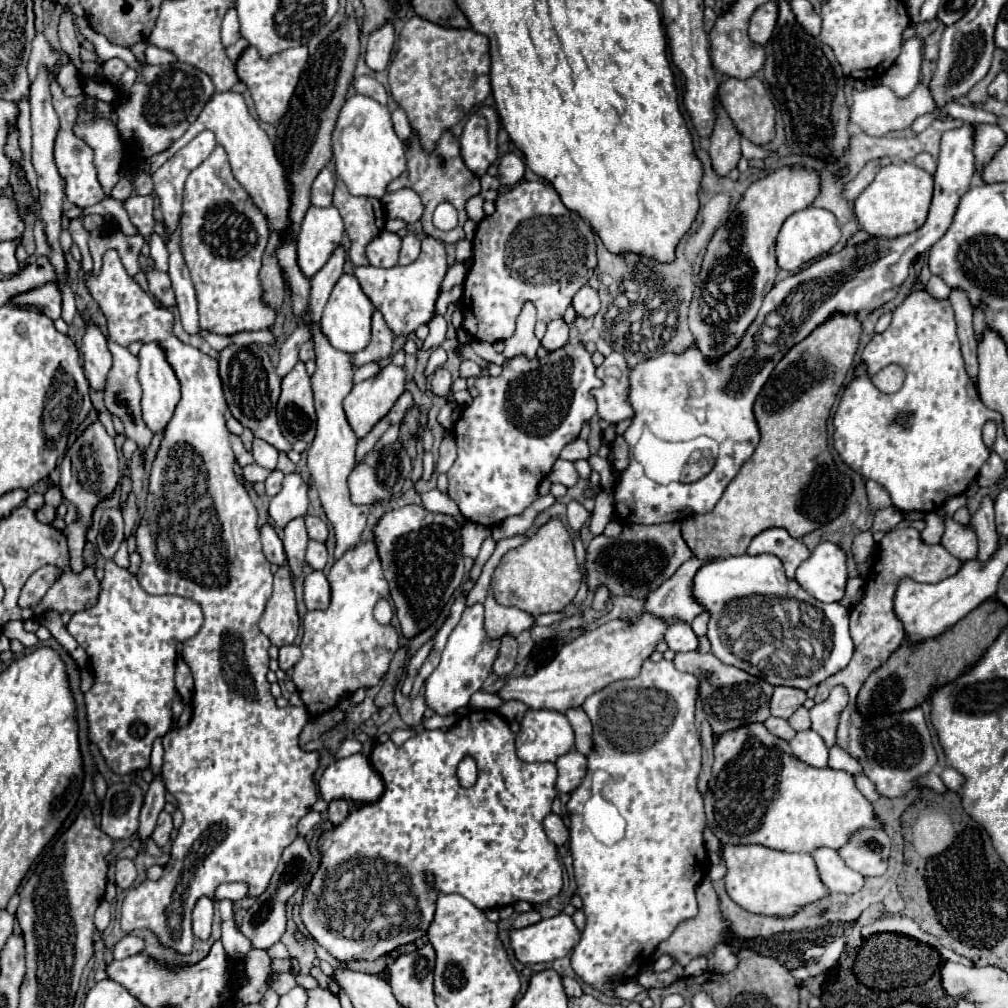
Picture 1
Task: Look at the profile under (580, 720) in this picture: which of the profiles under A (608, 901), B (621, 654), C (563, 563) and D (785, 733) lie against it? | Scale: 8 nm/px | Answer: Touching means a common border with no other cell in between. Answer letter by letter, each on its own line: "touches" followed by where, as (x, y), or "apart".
A: touches (591, 728)
B: touches (572, 707)
C: apart
D: apart

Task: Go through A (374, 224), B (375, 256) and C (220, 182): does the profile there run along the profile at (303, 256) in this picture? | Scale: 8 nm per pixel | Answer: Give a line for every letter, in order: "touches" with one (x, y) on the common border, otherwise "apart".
A: touches (342, 219)
B: apart
C: apart

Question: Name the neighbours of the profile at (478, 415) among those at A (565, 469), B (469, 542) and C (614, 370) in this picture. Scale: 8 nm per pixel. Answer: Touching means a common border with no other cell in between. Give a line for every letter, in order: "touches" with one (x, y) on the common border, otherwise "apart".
A: touches (552, 467)
B: touches (480, 524)
C: touches (595, 388)

